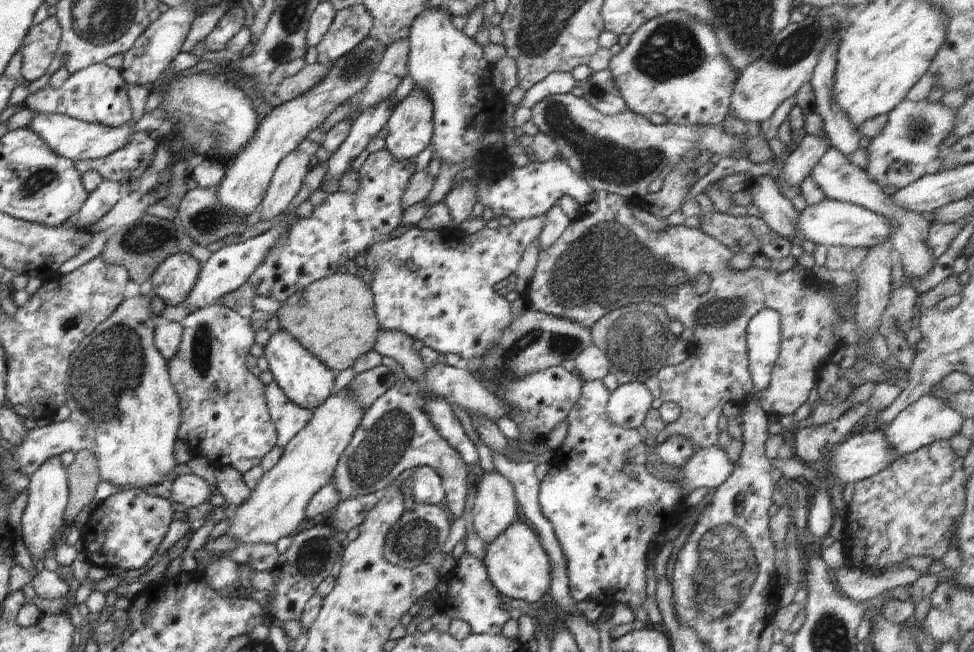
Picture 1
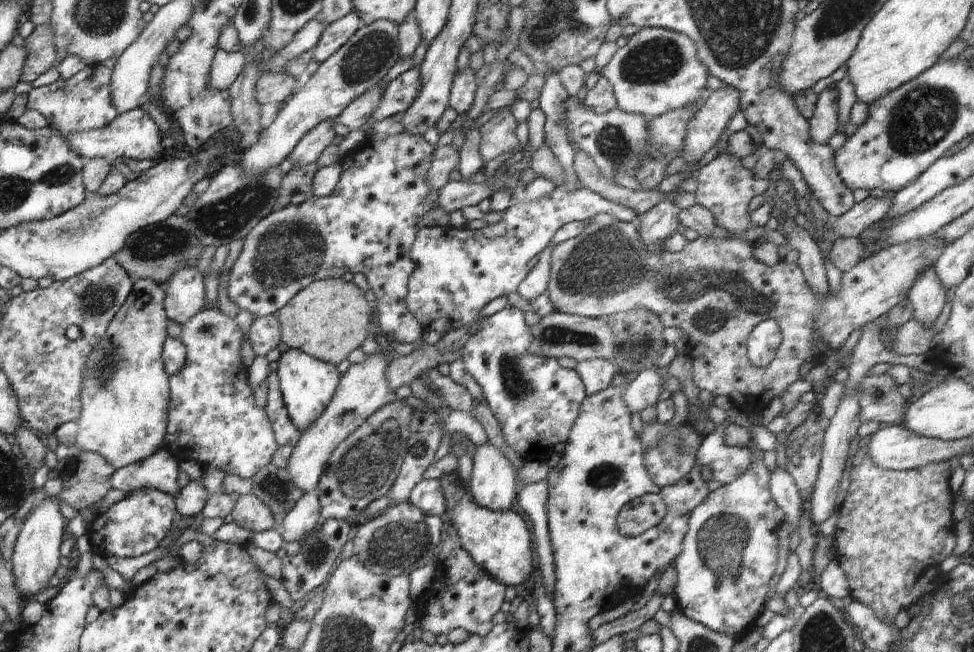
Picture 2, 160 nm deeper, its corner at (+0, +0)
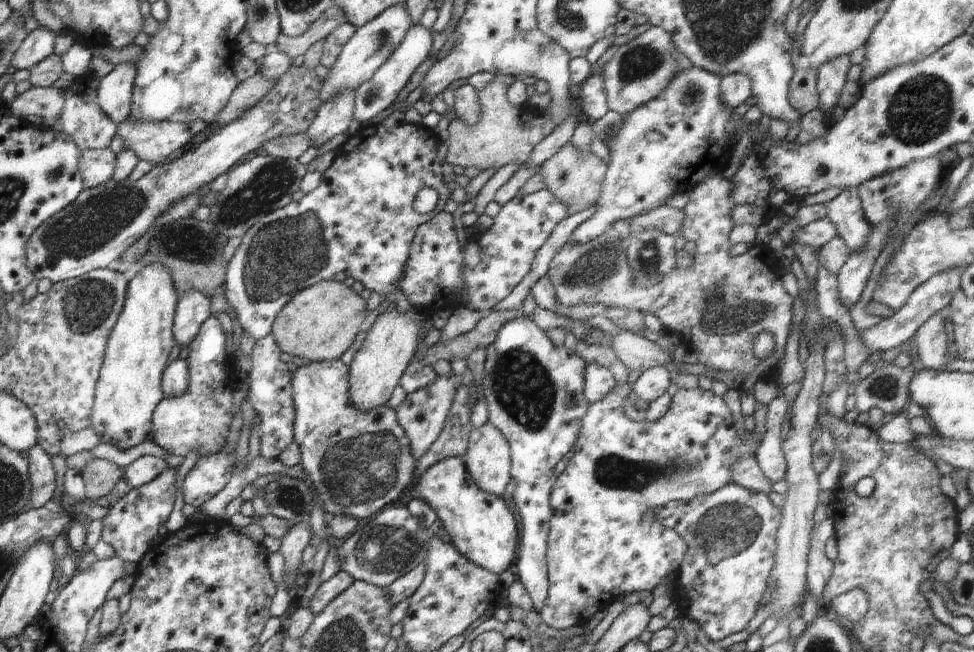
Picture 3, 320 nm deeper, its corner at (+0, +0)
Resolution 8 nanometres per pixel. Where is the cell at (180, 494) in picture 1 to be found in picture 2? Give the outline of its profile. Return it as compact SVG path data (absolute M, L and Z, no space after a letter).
M161 449L142 462L116 469L111 488L127 493L140 489L158 489L173 496L178 492L177 478L178 460Z

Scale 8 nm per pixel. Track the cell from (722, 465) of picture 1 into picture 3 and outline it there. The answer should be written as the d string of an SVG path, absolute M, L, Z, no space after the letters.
M743 455L731 467L734 483L765 495L772 493L773 484L764 476L755 455Z

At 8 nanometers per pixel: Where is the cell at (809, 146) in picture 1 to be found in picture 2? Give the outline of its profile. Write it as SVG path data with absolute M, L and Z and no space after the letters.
M836 84L824 88L817 95L814 114L809 120L811 137L814 142L826 145L838 128L838 89Z

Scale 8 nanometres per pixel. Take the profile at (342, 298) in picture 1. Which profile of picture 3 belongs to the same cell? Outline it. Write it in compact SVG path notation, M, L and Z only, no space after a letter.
M320 281L300 289L276 315L271 335L282 352L310 362L338 360L352 346L354 337L370 321L366 300L338 281Z

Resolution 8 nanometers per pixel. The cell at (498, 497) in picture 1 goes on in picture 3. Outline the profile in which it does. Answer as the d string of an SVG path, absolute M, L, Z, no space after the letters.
M491 422L473 427L463 456L468 472L485 491L504 497L511 480L511 448Z

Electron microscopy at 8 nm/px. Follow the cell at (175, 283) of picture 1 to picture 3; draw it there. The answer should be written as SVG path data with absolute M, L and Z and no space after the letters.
M190 291L179 296L173 320L173 337L183 353L198 334L202 323L210 316L210 299L205 294Z

